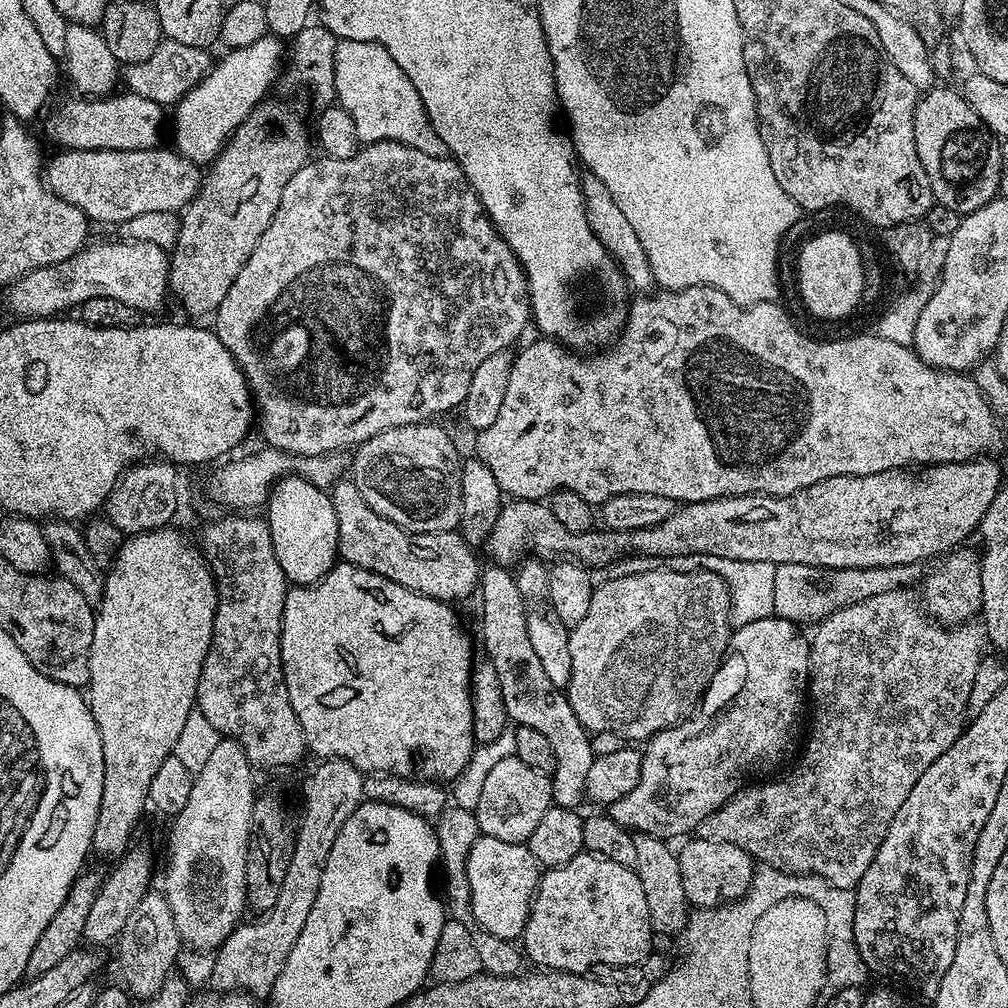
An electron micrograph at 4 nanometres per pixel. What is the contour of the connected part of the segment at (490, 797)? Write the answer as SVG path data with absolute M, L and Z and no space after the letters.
M514 755L502 758L502 762L497 762L490 769L474 811L480 835L522 844L530 838L530 834L534 834L542 814L546 814L546 810L553 807L553 804L551 779L545 773L526 766L526 762Z

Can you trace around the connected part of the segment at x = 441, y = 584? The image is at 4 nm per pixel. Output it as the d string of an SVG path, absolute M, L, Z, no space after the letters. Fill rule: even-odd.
M341 478L330 489L334 515L338 517L338 556L343 563L353 564L362 570L370 570L374 574L382 574L382 578L390 578L390 582L398 582L398 586L406 586L406 590L414 590L423 596L445 602L464 600L477 591L480 583L481 569L476 568L476 556L471 547L464 543L459 531L451 532L407 532L402 526L382 518L358 494L358 486L351 478Z

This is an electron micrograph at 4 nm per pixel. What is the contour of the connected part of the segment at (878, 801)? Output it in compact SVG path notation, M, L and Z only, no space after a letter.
M899 588L890 590L890 594L874 594L874 598L866 598L857 604L839 608L815 625L816 633L811 633L809 650L809 676L807 691L810 693L810 722L812 718L812 733L807 733L799 753L800 761L789 776L781 780L768 780L765 784L756 784L753 788L744 786L736 796L710 814L700 824L698 832L705 840L733 843L749 853L761 865L777 868L780 872L791 872L797 876L821 876L828 884L836 888L855 889L860 883L862 874L870 870L870 862L874 862L874 854L878 854L878 846L882 846L882 838L886 838L886 830L890 830L890 822L894 822L894 814L906 802L910 790L914 790L914 782L930 770L933 762L938 762L950 746L960 737L966 727L966 717L969 715L970 686L974 686L974 674L978 671L978 662L985 647L986 640L975 623L945 626L939 620L932 619L927 611L911 596L911 591Z

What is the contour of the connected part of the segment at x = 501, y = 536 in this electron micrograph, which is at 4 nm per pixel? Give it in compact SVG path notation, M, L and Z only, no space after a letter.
M977 458L968 461L966 464L933 464L925 467L923 471L921 471L924 473L920 476L920 484L914 477L907 476L907 471L893 470L890 472L879 472L878 474L866 474L865 476L826 478L814 486L803 488L789 496L758 496L755 494L751 496L723 496L717 500L703 500L697 504L684 504L683 506L677 507L662 522L658 522L658 526L643 528L642 530L630 530L629 532L593 530L583 532L582 534L570 534L570 530L566 530L566 526L562 526L562 522L558 522L558 518L554 518L552 509L547 503L537 502L535 500L509 499L500 509L498 518L494 522L494 526L488 535L486 547L488 547L489 554L492 555L491 563L496 566L519 565L525 557L531 554L536 558L548 558L546 556L556 556L552 558L568 557L575 560L577 564L584 565L584 567L589 570L595 570L597 568L611 569L613 567L612 564L618 563L619 560L626 559L627 556L665 556L665 558L671 558L674 556L685 556L686 554L714 554L718 558L730 558L731 560L741 560L742 562L770 562L774 565L798 562L799 564L805 564L811 568L819 568L821 570L831 570L834 568L873 568L874 566L898 566L899 564L923 565L925 563L924 560L930 559L931 556L940 558L945 554L951 553L953 550L959 549L961 545L963 545L960 543L962 543L971 532L973 535L973 533L979 529L986 510L990 510L994 498L1002 487L1000 468L992 460L995 459Z

